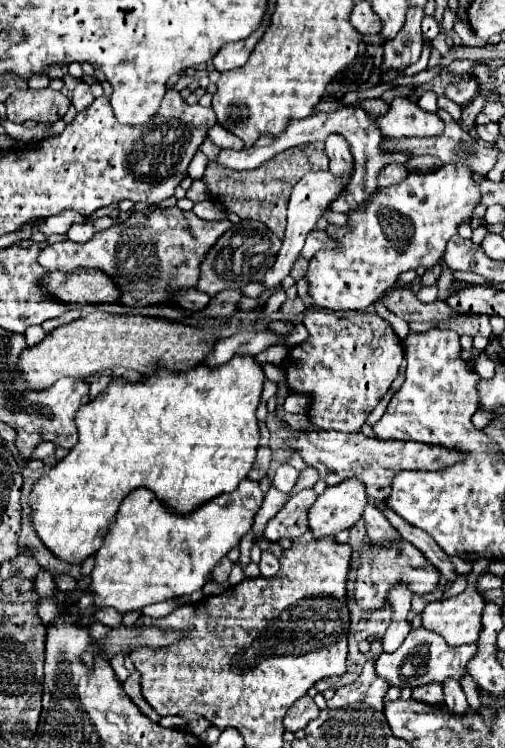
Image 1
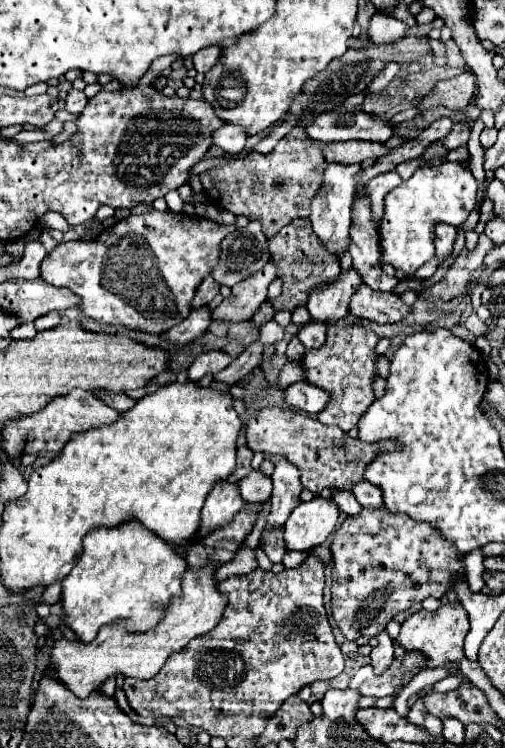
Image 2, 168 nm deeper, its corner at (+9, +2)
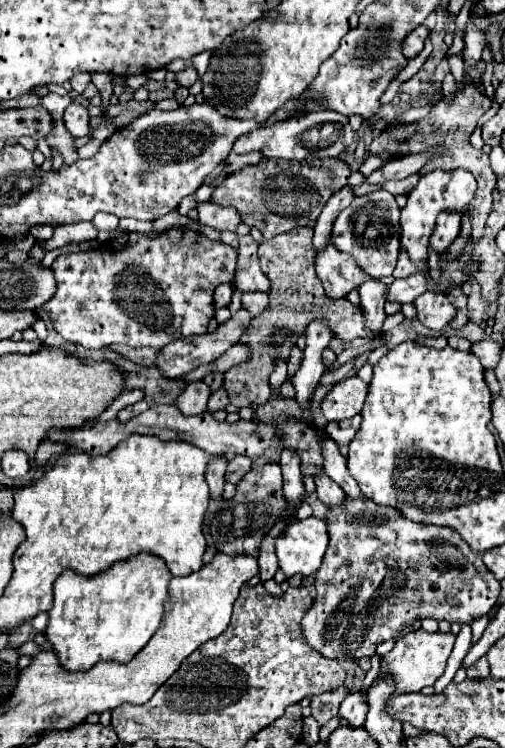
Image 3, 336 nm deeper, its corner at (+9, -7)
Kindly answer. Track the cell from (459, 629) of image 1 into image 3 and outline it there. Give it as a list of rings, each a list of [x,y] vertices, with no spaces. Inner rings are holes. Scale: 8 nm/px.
[[[422,629],[408,633],[404,637],[400,637],[394,645],[394,649],[390,653],[386,653],[382,657],[380,669],[378,669],[378,677],[376,679],[384,679],[390,677],[396,685],[394,695],[396,693],[412,693],[412,691],[422,691],[426,685],[434,685],[438,681],[438,677],[444,673],[446,669],[446,661],[452,653],[456,637],[452,633],[426,633]]]

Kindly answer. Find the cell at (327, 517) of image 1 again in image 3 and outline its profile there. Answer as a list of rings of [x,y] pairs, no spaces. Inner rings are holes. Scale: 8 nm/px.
[[[316,517],[304,521],[292,519],[280,537],[276,537],[276,557],[286,579],[294,575],[308,577],[318,571],[328,547],[326,523]]]

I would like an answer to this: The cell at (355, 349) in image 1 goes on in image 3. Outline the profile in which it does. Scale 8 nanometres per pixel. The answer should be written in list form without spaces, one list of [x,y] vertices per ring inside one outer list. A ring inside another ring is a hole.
[[[360,415],[352,419],[344,419],[344,421],[330,421],[326,427],[326,433],[330,439],[338,443],[338,447],[344,447],[344,445],[350,445],[358,427],[360,427]]]

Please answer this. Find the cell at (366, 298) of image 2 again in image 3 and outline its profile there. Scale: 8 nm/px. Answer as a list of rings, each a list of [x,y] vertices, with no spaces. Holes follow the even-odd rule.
[[[296,227],[288,233],[276,235],[270,241],[264,241],[258,251],[260,267],[264,275],[270,279],[270,303],[268,309],[260,315],[256,315],[248,329],[244,331],[244,337],[240,337],[240,343],[250,347],[248,361],[234,365],[224,373],[222,387],[230,397],[230,403],[240,407],[252,407],[252,405],[264,405],[270,399],[268,389],[268,377],[274,371],[276,361],[288,361],[290,349],[294,341],[306,333],[308,323],[314,319],[326,321],[326,325],[332,329],[334,337],[342,341],[352,341],[356,337],[378,337],[378,333],[368,333],[364,325],[364,315],[360,309],[356,309],[348,299],[336,301],[328,299],[324,295],[324,289],[320,285],[320,279],[314,271],[314,257],[316,249],[312,245],[312,229],[310,227]]]

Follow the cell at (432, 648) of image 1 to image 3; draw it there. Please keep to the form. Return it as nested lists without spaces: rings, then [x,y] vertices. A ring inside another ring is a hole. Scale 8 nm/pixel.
[[[350,693],[340,705],[340,717],[348,721],[348,727],[364,727],[366,713],[368,705],[362,701],[360,693]]]

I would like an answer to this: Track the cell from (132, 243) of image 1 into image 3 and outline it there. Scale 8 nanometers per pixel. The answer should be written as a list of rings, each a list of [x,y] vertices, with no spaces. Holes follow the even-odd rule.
[[[176,227],[156,239],[126,233],[120,239],[102,243],[98,249],[60,255],[52,263],[52,269],[58,291],[36,311],[46,311],[54,323],[54,329],[66,341],[78,343],[86,349],[102,349],[112,343],[160,349],[174,339],[206,333],[208,323],[214,317],[214,289],[220,283],[232,281],[236,269],[236,251],[226,243],[210,241],[198,231]]]

